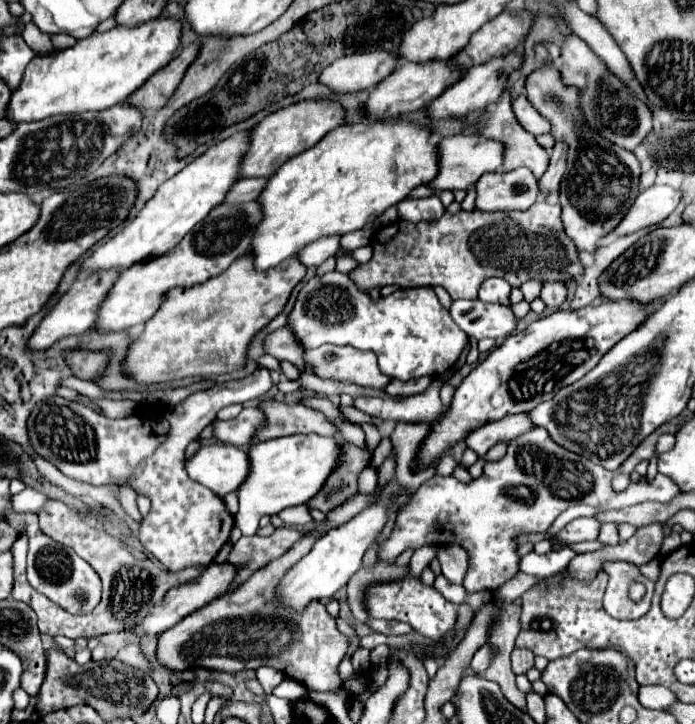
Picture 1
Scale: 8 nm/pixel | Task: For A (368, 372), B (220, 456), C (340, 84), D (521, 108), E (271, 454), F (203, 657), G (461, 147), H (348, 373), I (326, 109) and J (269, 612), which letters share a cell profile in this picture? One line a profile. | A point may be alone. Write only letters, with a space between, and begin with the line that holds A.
A H
B
C
D
E
F J
G
I

